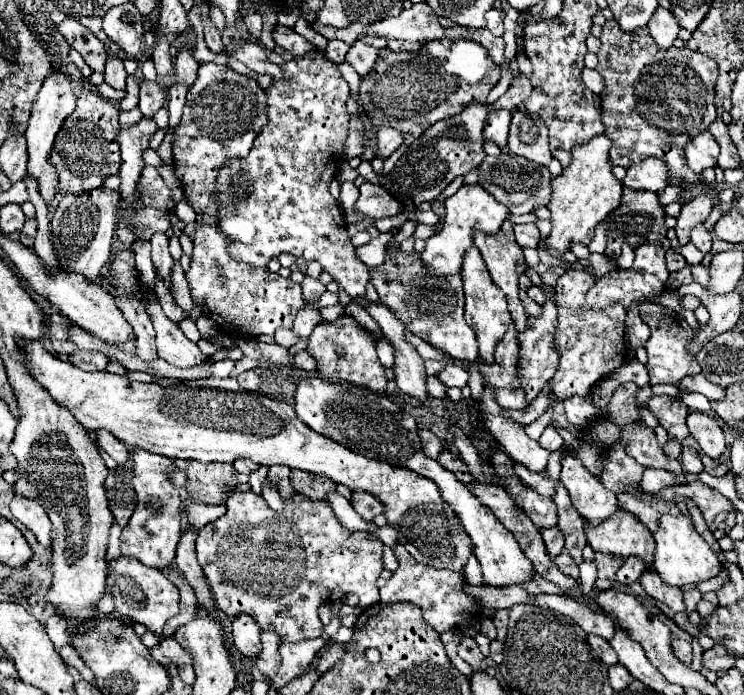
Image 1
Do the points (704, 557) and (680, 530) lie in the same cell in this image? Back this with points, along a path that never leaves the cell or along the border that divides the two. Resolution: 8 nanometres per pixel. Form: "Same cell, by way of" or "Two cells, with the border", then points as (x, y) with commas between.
Same cell, by way of (690, 543)

